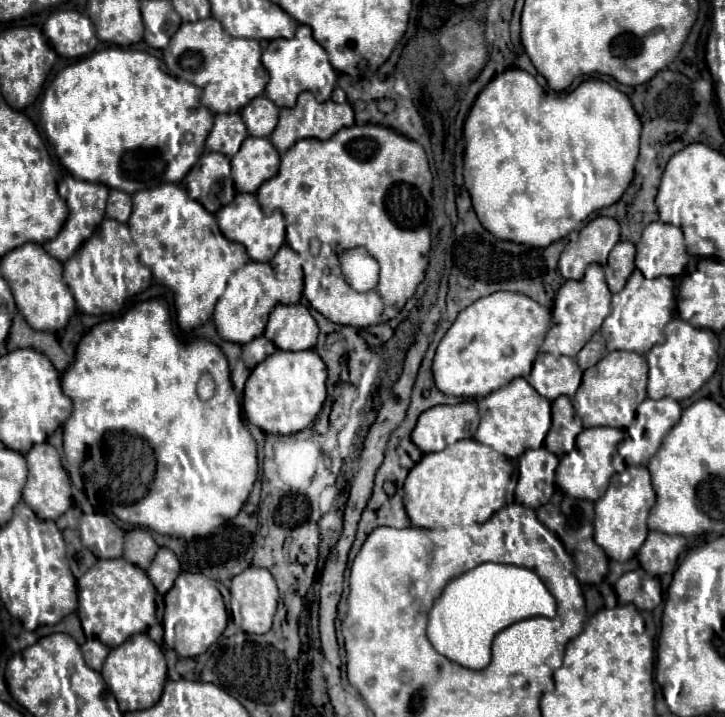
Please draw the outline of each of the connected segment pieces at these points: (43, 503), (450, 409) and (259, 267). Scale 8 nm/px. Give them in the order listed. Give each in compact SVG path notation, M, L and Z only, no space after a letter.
M47 442L35 444L25 454L25 458L29 464L29 478L23 488L23 500L31 506L31 510L41 520L55 521L71 506L71 480L69 480L65 468L61 466L61 458L59 458L57 450Z
M459 402L455 406L435 406L419 416L411 440L423 454L441 452L457 440L473 438L479 420L481 418L473 402Z
M247 262L229 282L229 288L225 290L225 294L219 298L215 312L213 312L213 320L217 326L217 332L223 340L229 342L237 342L237 344L247 344L251 342L255 336L261 336L267 324L267 318L273 310L273 306L277 304L277 276L273 272L273 268L267 262Z

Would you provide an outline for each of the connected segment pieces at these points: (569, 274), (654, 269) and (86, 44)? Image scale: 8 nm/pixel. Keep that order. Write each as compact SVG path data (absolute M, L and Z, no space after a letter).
M597 216L591 220L575 242L569 242L559 258L559 270L563 278L581 280L589 264L607 264L611 248L619 242L619 224L615 218Z
M651 222L637 244L635 266L647 278L679 276L687 266L687 250L683 234L677 226L665 222Z
M59 10L51 14L43 26L43 34L49 38L55 52L65 58L87 56L99 42L91 20L75 10Z

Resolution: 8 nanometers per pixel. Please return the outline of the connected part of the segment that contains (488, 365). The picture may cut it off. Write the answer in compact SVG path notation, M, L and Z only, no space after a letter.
M495 292L475 300L459 312L437 346L433 358L437 388L447 396L479 398L513 378L527 378L551 324L551 312L545 306L517 292Z

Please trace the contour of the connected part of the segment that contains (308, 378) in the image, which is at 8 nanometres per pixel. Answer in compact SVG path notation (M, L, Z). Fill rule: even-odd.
M275 350L263 364L257 364L245 384L243 412L247 420L267 434L295 434L307 428L325 402L325 362L313 350Z

